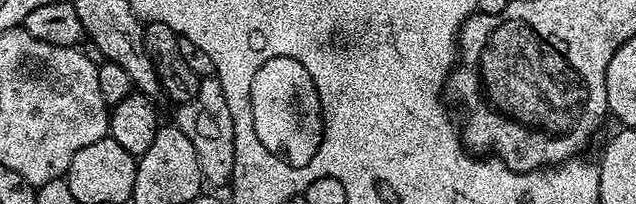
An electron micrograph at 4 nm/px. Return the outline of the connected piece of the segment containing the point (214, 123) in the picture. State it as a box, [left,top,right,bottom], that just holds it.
[175,76,235,186]

